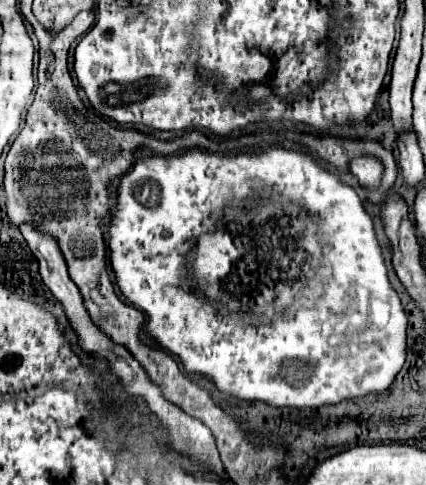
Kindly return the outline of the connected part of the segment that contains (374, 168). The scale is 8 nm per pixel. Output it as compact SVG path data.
M362 156L352 160L350 170L358 178L358 182L368 188L374 188L382 178L382 164L372 156Z

